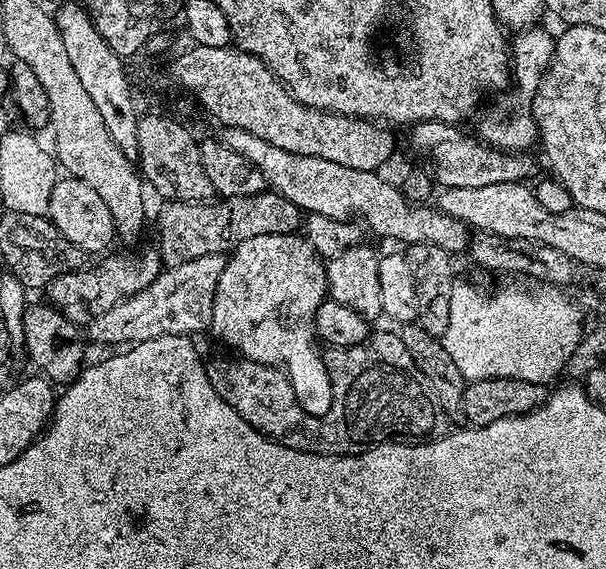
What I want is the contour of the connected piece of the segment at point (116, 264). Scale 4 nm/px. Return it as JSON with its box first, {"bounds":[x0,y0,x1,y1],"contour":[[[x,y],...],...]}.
{"bounds":[45,247,163,327],"contour":[[[153,247],[136,256],[123,253],[110,255],[104,256],[105,259],[102,263],[58,275],[57,278],[48,283],[45,291],[49,295],[47,296],[48,302],[67,314],[68,318],[71,318],[78,327],[87,326],[93,317],[103,316],[121,300],[128,299],[137,292],[151,287],[153,281],[163,270],[162,256]]]}

